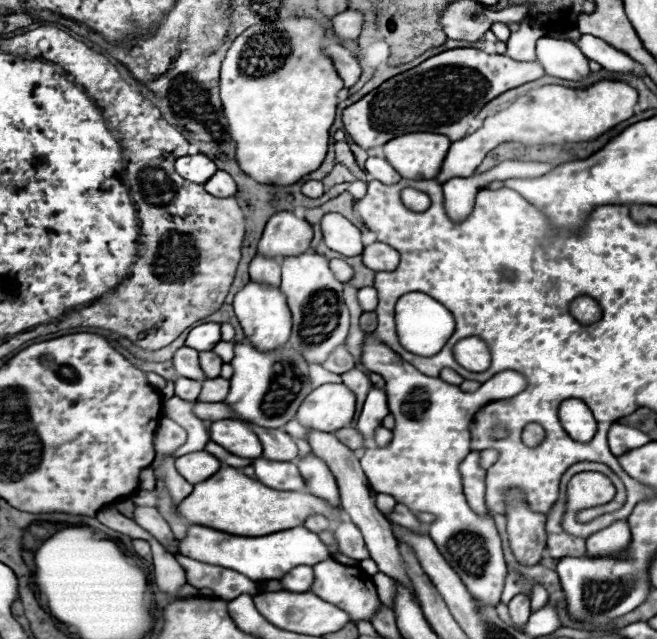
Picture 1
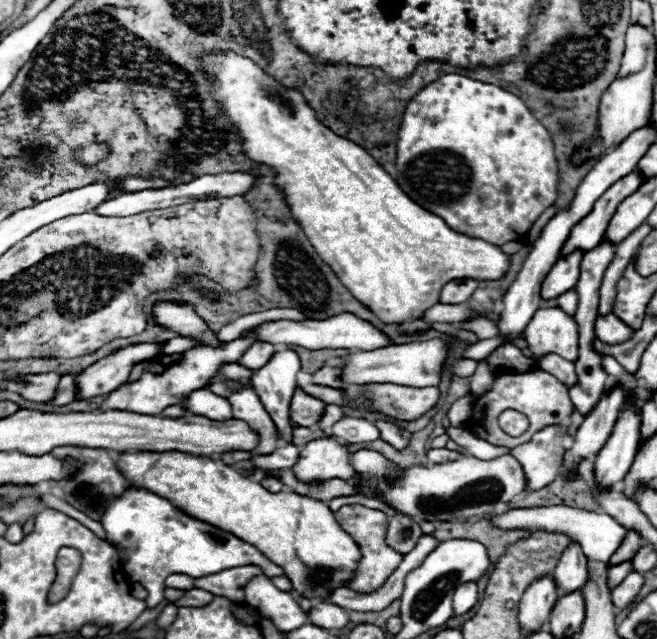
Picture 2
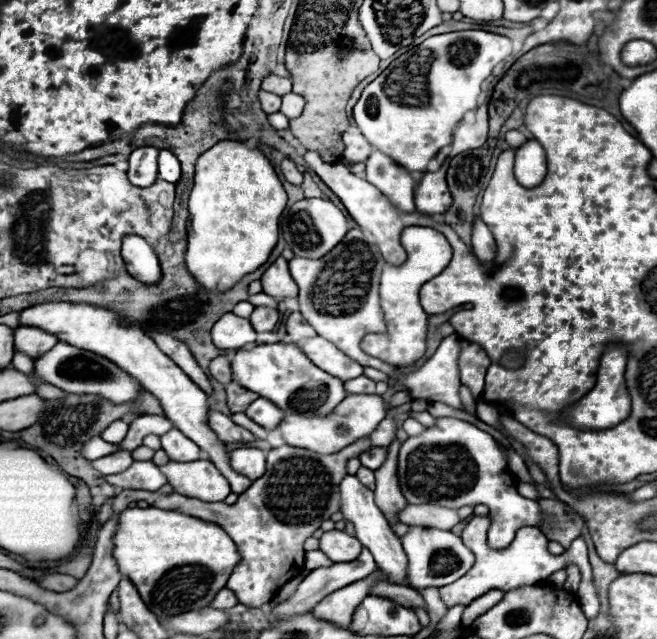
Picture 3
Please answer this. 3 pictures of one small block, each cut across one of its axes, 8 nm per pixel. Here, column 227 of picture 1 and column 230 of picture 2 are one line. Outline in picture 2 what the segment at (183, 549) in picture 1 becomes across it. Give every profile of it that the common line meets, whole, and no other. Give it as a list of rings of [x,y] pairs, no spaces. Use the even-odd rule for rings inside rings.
[[[128,486],[122,496],[110,498],[106,502],[104,516],[100,524],[108,540],[120,546],[128,558],[126,574],[132,582],[140,582],[148,590],[146,604],[152,608],[164,599],[164,580],[170,574],[186,574],[192,578],[202,578],[236,566],[258,566],[268,578],[284,576],[282,568],[268,560],[256,546],[224,532],[212,524],[200,522],[182,510],[174,508],[170,500],[148,492],[144,488]]]

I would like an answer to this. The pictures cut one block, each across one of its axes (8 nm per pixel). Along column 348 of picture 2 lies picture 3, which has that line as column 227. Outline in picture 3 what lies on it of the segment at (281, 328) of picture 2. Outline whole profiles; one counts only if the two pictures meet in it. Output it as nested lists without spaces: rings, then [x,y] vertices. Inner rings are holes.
[[[226,314],[218,324],[212,328],[212,342],[220,350],[238,350],[256,340],[256,330],[252,328],[250,320],[240,318],[236,314]]]

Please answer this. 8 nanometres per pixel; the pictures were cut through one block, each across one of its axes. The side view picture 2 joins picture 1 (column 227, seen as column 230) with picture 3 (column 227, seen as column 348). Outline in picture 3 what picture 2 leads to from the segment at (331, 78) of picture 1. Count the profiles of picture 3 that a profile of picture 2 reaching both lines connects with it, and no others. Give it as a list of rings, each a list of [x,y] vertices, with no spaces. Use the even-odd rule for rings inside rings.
[[[224,140],[214,148],[206,150],[196,160],[196,174],[194,174],[194,188],[188,200],[188,240],[186,240],[186,268],[198,286],[206,288],[208,292],[222,294],[230,290],[242,276],[254,272],[262,266],[272,248],[278,242],[278,226],[280,216],[286,208],[286,192],[278,180],[268,158],[256,150],[248,148],[244,142],[230,142]]]

